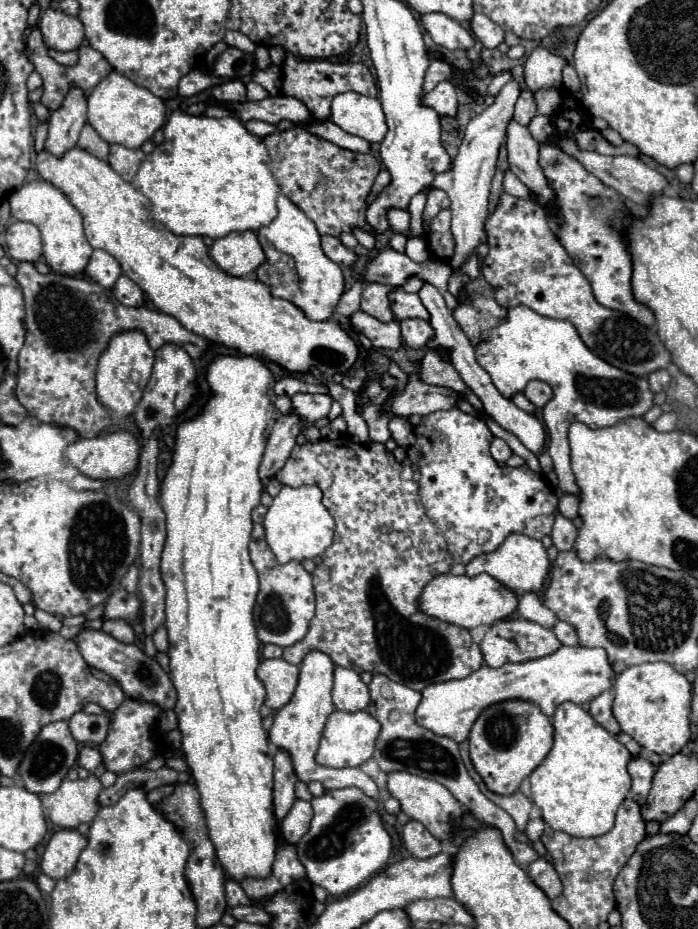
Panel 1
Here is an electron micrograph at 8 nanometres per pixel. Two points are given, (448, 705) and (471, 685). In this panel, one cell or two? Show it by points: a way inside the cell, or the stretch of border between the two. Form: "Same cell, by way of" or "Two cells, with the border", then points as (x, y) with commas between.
Same cell, by way of (459, 691)

